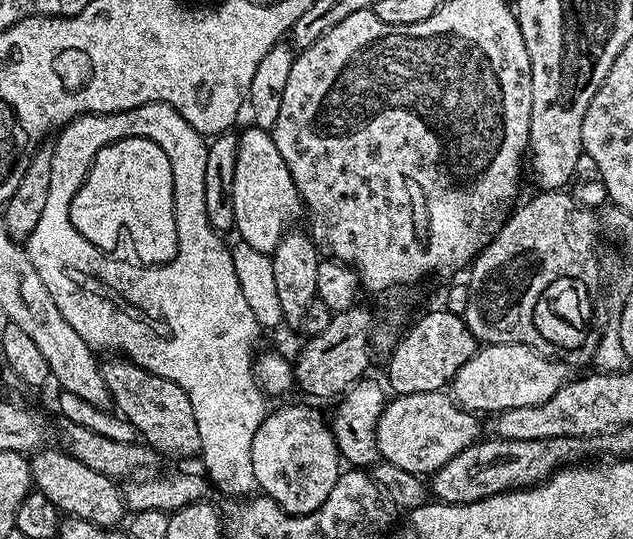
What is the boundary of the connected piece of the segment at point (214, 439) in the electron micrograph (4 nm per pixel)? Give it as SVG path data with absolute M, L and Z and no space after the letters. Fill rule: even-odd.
M144 104L138 108L123 110L122 112L95 112L91 116L76 116L70 124L66 124L64 128L56 133L56 139L57 144L54 143L52 145L51 190L47 193L47 206L43 209L43 218L39 218L35 230L30 234L27 241L27 251L31 262L35 266L35 270L39 270L39 274L43 278L47 290L51 290L51 298L55 298L55 306L59 306L59 311L63 313L63 318L67 318L67 322L71 322L72 328L79 334L79 338L83 338L83 342L87 342L89 348L101 354L104 354L104 352L120 354L124 359L129 360L132 364L137 364L143 370L147 370L151 374L159 374L159 378L167 378L179 385L187 394L187 398L191 398L191 407L195 412L195 421L198 422L199 438L202 439L201 446L203 457L205 456L206 468L204 471L211 477L212 487L214 484L223 495L233 496L229 498L245 498L250 494L256 493L258 486L257 479L255 478L255 466L251 466L251 442L255 442L255 430L259 430L259 426L265 421L267 415L267 407L265 408L267 397L257 384L257 374L255 371L255 353L258 351L257 335L262 335L263 329L257 323L255 313L251 311L251 306L247 306L247 298L243 294L243 289L239 287L239 277L235 275L235 262L233 261L230 245L228 243L225 245L221 241L224 240L222 233L216 232L207 218L204 176L207 171L207 150L209 149L209 145L206 137L199 135L171 105ZM132 136L147 138L151 142L158 144L163 150L163 154L167 154L167 162L171 162L173 207L177 209L177 213L175 214L175 222L177 223L177 253L173 260L168 260L165 264L142 266L136 262L120 259L116 255L100 252L94 244L87 242L87 238L83 238L83 234L79 234L79 230L75 230L75 226L71 222L71 202L75 198L77 191L83 186L83 182L87 178L87 174L91 170L91 166L95 162L99 150L103 150L105 144L114 144L117 140L131 138Z

